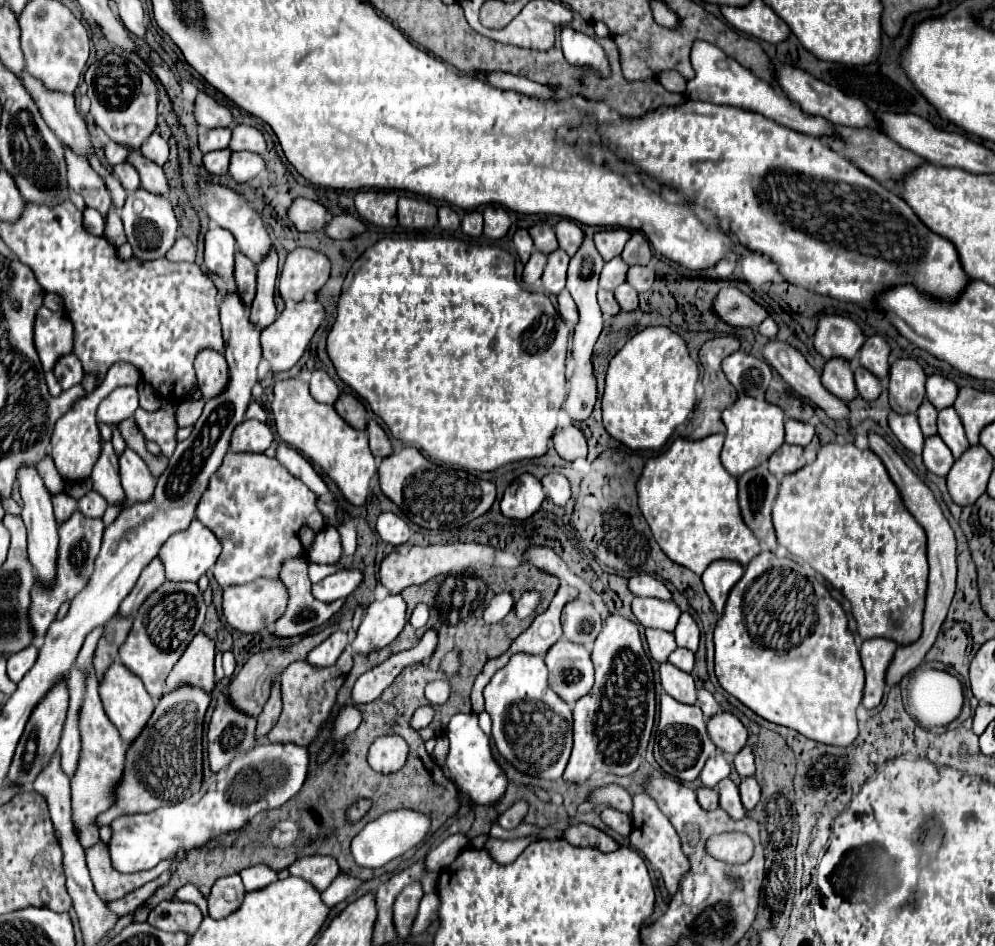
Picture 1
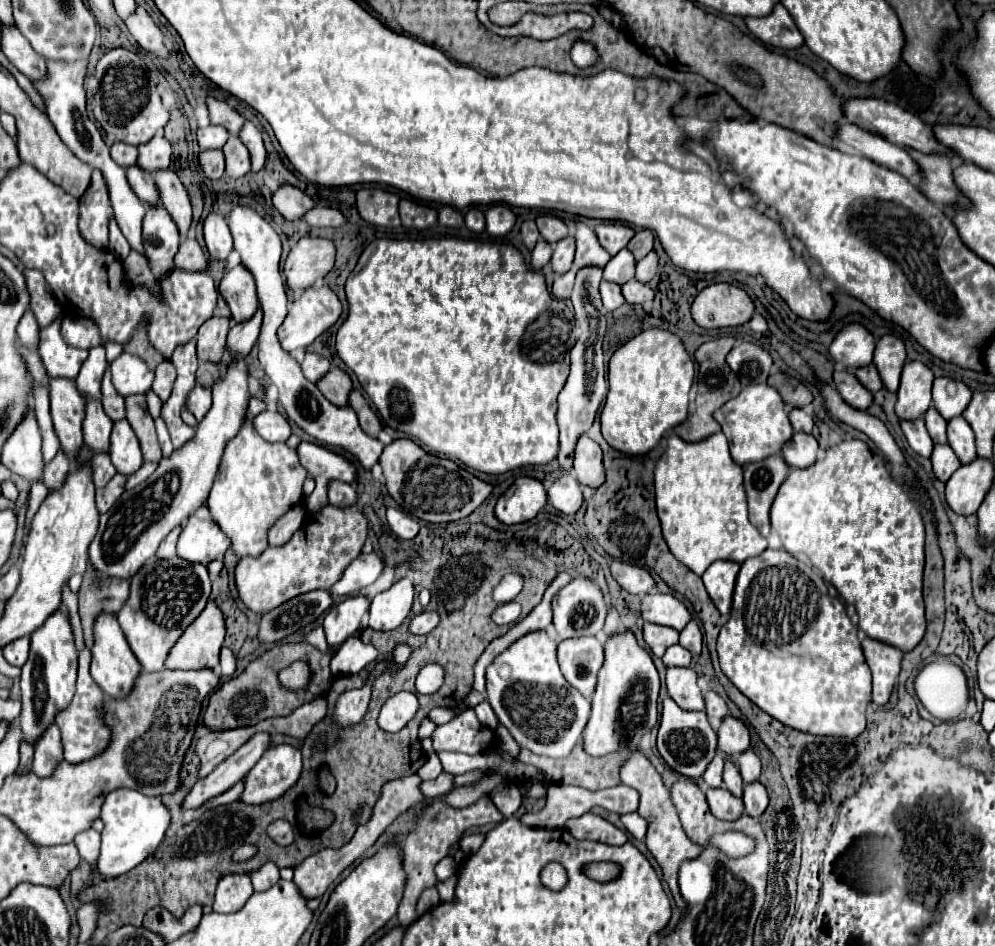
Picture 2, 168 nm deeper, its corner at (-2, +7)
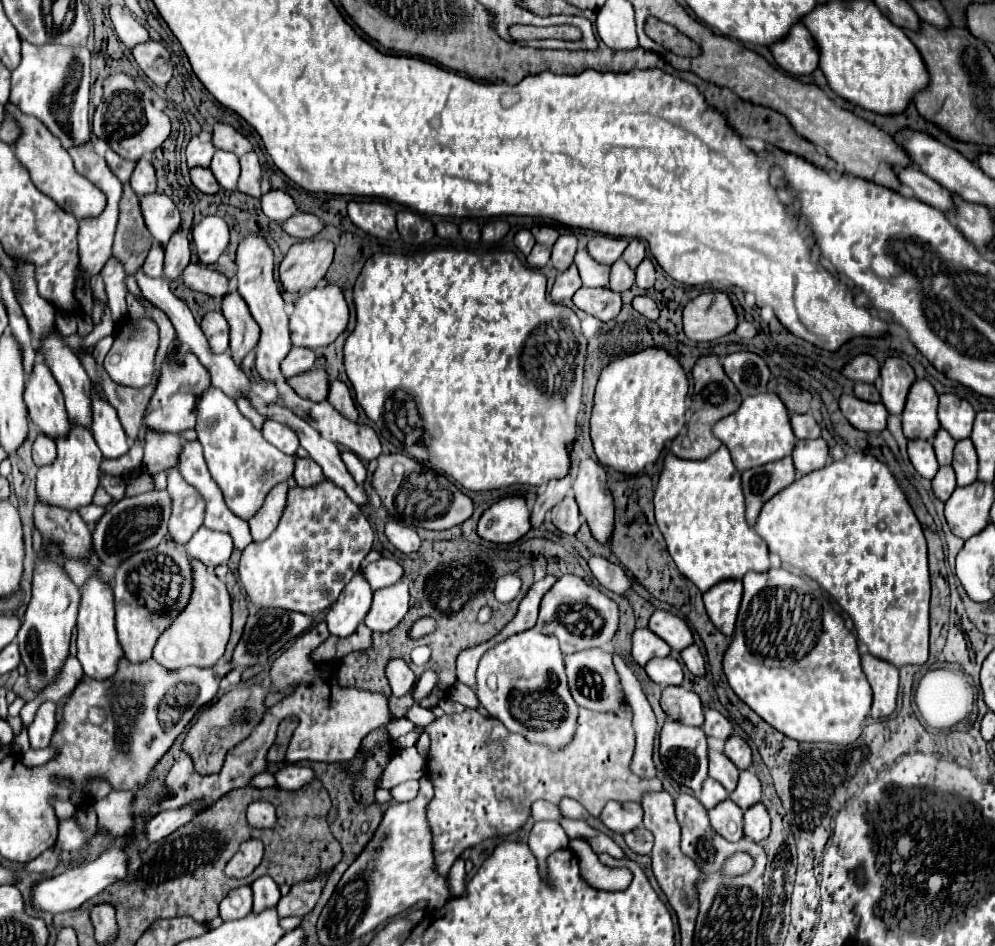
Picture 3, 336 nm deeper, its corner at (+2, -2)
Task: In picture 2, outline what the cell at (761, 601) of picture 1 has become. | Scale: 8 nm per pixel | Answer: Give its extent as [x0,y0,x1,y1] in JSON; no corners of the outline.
[717,548,871,738]

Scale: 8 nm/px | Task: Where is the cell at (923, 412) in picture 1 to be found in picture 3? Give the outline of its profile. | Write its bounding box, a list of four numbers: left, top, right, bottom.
[931,429,955,465]

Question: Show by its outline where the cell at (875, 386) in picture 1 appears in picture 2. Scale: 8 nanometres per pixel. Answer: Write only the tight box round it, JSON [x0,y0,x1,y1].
[855,364,883,394]

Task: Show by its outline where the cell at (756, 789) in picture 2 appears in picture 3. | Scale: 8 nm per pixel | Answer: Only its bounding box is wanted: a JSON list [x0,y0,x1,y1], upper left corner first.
[743,803,769,843]

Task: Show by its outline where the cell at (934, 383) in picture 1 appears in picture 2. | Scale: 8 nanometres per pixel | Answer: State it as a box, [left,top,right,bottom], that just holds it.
[933,378,973,418]

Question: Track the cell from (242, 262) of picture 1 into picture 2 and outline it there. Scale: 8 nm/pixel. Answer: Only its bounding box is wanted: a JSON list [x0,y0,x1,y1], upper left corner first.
[219,264,259,322]

